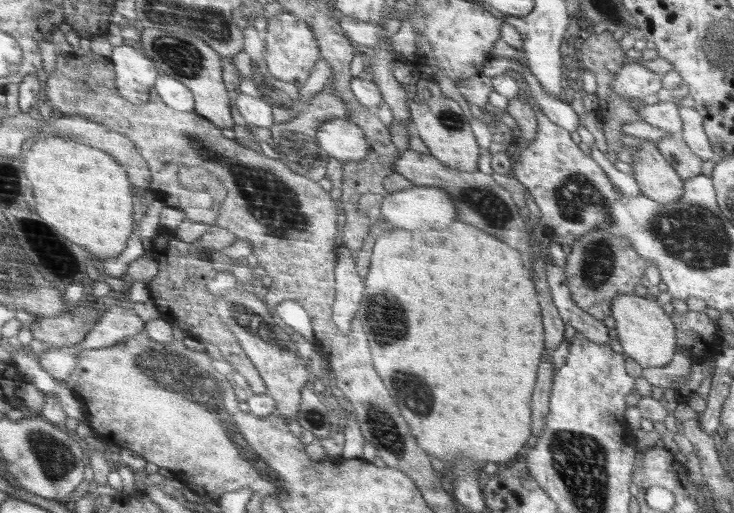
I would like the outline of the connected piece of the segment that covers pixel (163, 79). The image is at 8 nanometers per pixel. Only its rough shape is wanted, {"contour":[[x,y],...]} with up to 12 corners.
{"contour":[[168,74],[154,88],[172,108],[197,110],[193,90]]}

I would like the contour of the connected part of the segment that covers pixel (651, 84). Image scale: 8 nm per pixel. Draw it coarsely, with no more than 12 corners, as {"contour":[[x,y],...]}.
{"contour":[[637,61],[619,71],[613,90],[643,98],[657,94],[663,75]]}

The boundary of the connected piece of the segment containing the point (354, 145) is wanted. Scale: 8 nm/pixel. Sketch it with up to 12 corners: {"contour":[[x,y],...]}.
{"contour":[[337,118],[322,123],[319,145],[342,163],[369,154],[357,124]]}

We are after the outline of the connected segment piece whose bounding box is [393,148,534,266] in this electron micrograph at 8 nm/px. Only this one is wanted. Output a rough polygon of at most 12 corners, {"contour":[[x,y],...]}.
{"contour":[[410,148],[393,172],[441,187],[462,222],[534,257],[510,191],[479,170],[461,171]]}

